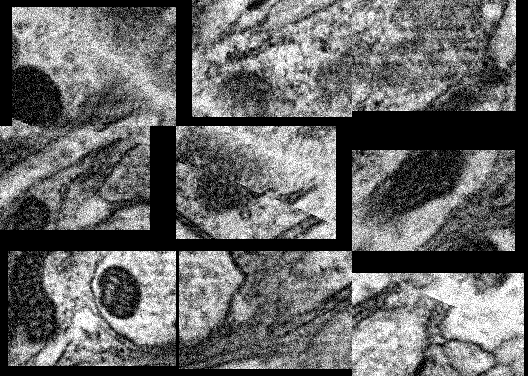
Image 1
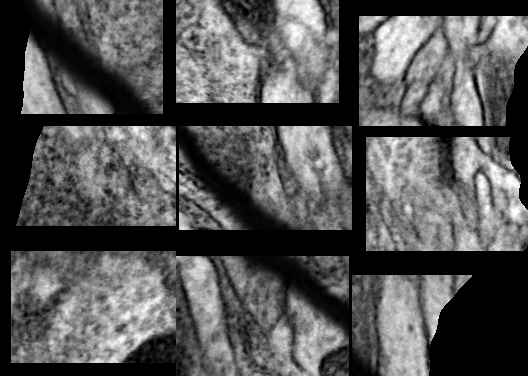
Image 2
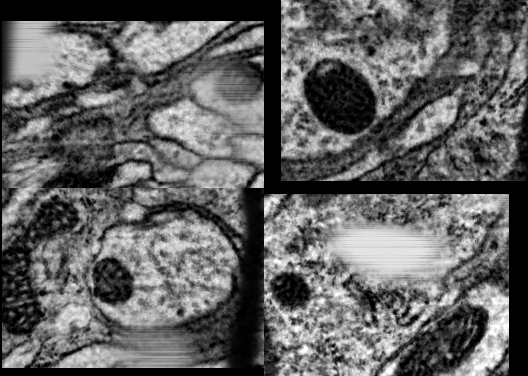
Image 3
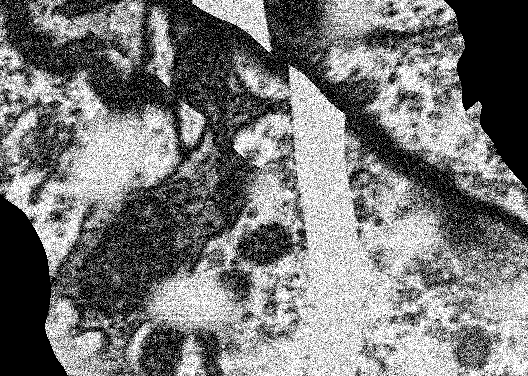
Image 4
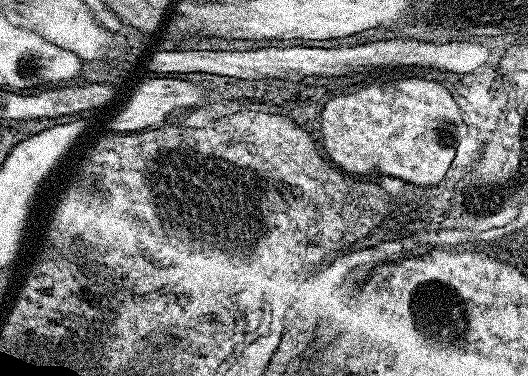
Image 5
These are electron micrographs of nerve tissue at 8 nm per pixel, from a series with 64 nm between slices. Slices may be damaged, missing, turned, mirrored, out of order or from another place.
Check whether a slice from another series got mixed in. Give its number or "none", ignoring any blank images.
4

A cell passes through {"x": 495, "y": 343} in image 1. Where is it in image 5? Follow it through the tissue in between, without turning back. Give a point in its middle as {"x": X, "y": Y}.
{"x": 59, "y": 17}

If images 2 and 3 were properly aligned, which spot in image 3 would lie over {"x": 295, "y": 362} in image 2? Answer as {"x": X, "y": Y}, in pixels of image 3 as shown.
{"x": 105, "y": 232}

